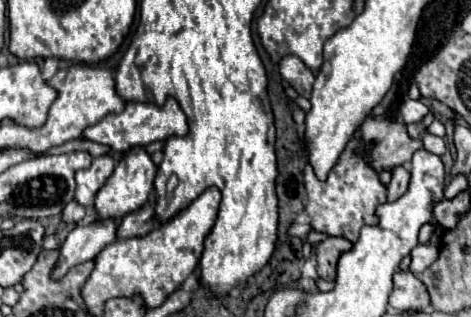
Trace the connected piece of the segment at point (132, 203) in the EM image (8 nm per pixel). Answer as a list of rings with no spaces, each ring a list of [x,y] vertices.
[[[140,146],[130,148],[118,160],[112,176],[106,180],[106,184],[96,194],[94,206],[96,206],[98,218],[122,218],[124,214],[140,210],[150,200],[150,194],[154,188],[154,178],[156,178],[156,164],[152,162],[150,154]]]

